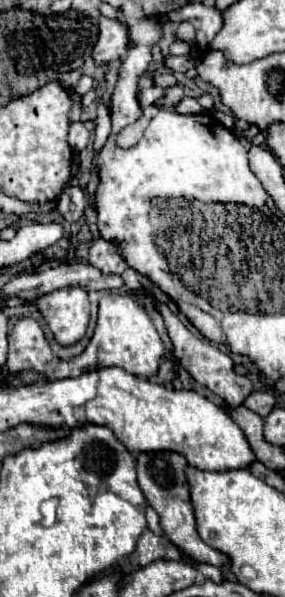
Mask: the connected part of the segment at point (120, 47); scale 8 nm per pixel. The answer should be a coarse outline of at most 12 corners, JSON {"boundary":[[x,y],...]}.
{"boundary":[[99,18],[93,62],[105,66],[127,56],[127,28]]}

